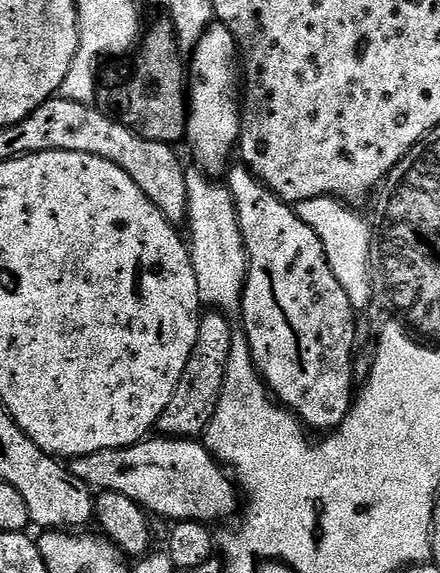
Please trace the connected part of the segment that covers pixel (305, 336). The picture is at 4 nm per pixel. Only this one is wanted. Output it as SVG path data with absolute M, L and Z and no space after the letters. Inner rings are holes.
M239 167L227 173L226 187L236 208L235 223L240 226L241 241L248 251L248 279L242 290L243 335L248 337L252 361L273 397L309 429L317 428L320 434L331 433L344 423L354 403L352 351L356 348L357 313L346 290L334 278L334 270L330 270L318 234L302 222L293 205L285 204L249 168Z

